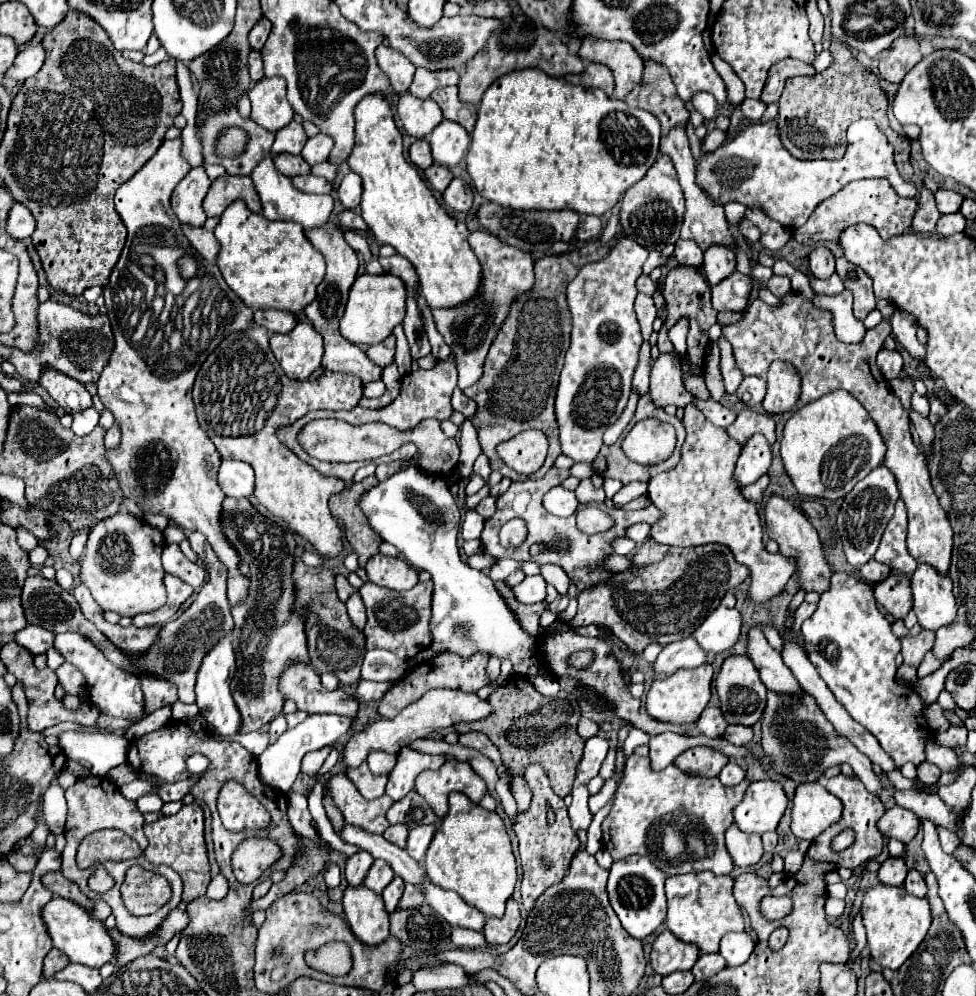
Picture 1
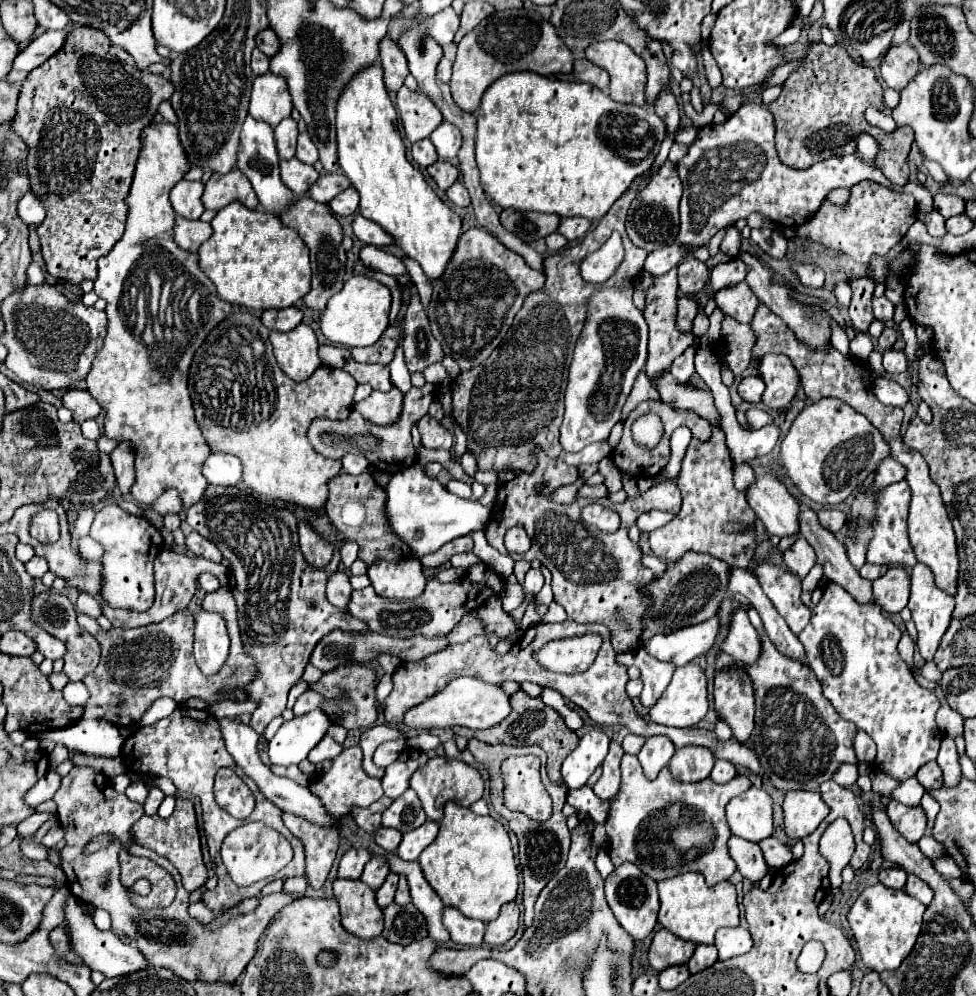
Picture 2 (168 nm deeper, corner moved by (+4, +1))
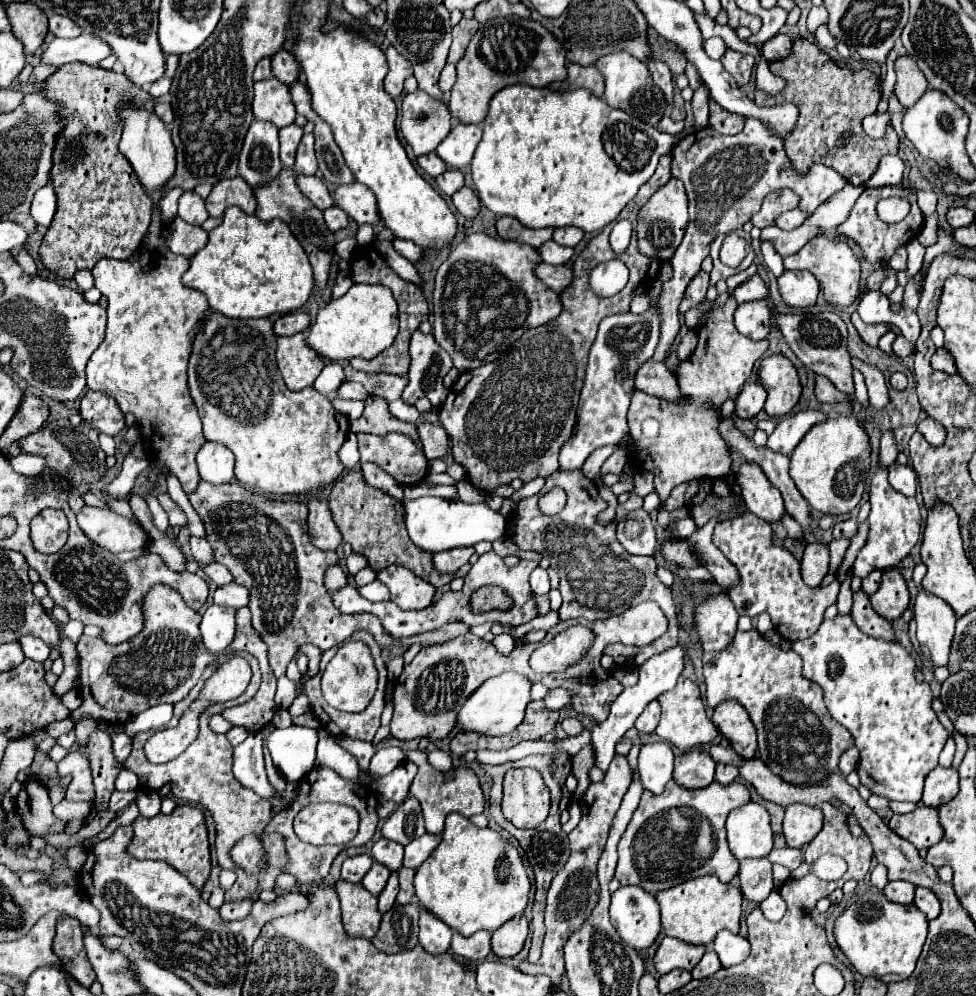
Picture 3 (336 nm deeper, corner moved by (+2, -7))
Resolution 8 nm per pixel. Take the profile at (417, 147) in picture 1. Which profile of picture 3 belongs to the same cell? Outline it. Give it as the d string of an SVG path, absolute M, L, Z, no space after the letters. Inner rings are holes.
M435 153L419 157L419 159L417 159L417 163L419 163L419 167L421 167L423 171L427 171L427 173L429 173L429 175L433 175L433 177L437 177L437 175L441 175L441 173L445 173L445 171L447 171L445 161L443 161L439 155L435 155Z

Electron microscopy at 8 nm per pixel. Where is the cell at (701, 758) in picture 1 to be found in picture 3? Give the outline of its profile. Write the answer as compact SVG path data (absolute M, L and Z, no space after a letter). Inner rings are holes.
M703 749L687 751L675 759L673 779L685 789L703 789L713 783L715 761Z

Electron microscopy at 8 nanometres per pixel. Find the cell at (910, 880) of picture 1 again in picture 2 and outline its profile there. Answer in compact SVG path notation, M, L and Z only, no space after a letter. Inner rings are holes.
M909 875L909 877L907 877L905 891L907 891L911 897L919 899L923 905L929 905L931 899L933 899L933 891L929 889L929 885L923 883L923 881L921 881L919 877L915 877L915 875Z

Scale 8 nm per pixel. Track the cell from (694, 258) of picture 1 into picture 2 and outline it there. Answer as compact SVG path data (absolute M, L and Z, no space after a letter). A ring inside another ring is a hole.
M685 259L677 267L677 275L679 275L679 289L685 295L691 295L691 293L699 293L705 287L709 279L709 269L699 259Z

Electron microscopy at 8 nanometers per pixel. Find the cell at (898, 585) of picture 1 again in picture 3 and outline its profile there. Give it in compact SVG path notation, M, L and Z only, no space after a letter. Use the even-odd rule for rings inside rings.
M899 569L883 571L881 585L873 595L869 595L869 599L875 613L889 621L899 619L903 611L909 607L909 589Z

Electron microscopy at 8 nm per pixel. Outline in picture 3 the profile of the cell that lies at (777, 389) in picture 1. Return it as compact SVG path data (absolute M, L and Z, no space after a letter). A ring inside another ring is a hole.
M771 355L771 357L761 361L759 381L765 387L765 391L769 393L767 401L765 401L765 411L771 417L783 417L783 415L787 415L797 405L799 395L801 395L801 381L799 381L795 365L785 355Z

